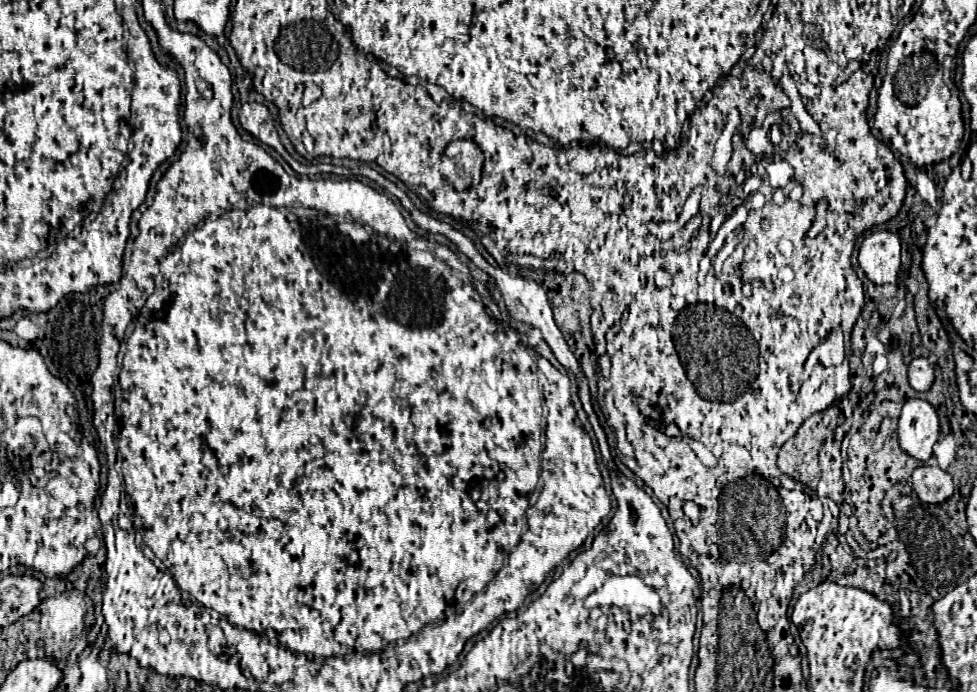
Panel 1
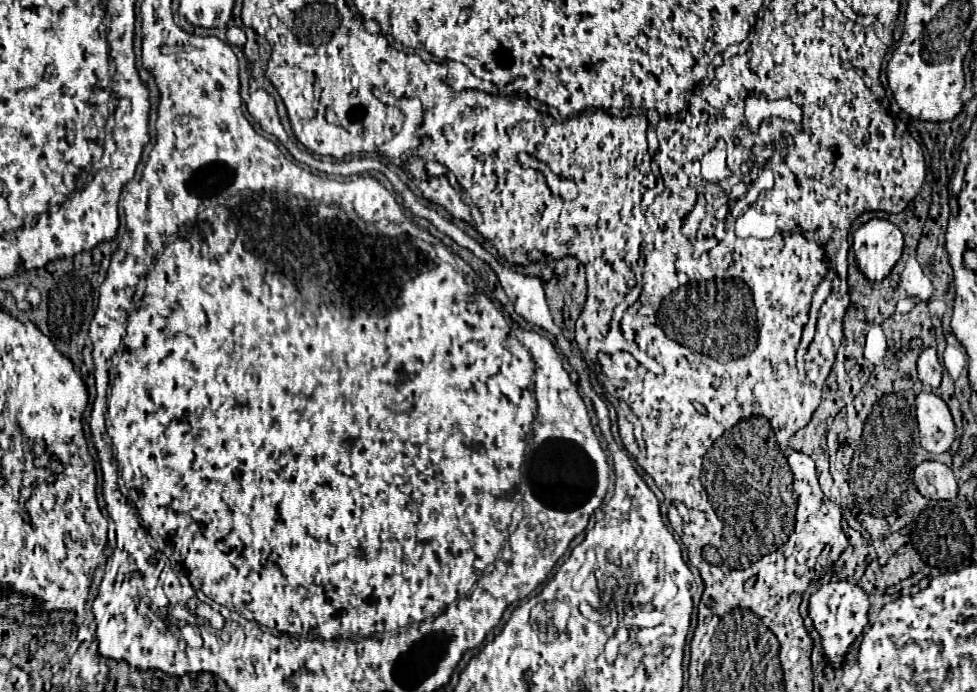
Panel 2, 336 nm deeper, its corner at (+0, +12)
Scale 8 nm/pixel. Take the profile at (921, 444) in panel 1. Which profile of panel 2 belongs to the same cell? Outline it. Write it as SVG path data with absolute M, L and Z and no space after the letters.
M924 390L916 398L920 444L930 454L946 452L954 442L954 420L942 398Z

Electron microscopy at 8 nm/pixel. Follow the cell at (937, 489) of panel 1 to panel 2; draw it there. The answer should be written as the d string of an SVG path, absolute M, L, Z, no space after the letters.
M922 462L914 470L914 484L924 498L930 500L954 500L958 494L958 482L952 470L940 462Z

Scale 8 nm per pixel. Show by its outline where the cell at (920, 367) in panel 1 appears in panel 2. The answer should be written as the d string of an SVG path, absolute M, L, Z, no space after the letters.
M924 348L918 358L918 376L924 386L936 390L942 380L942 366L936 356L936 348Z

